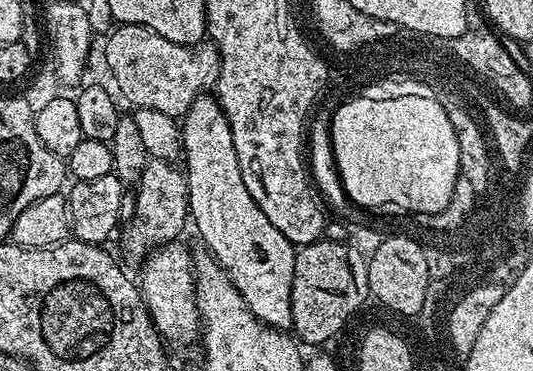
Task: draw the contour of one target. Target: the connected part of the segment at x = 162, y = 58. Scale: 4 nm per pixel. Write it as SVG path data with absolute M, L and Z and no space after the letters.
M120 24L104 46L104 62L120 89L119 97L125 98L136 108L155 108L166 116L180 120L190 104L209 85L208 62L199 54L199 49L174 44L145 26Z

